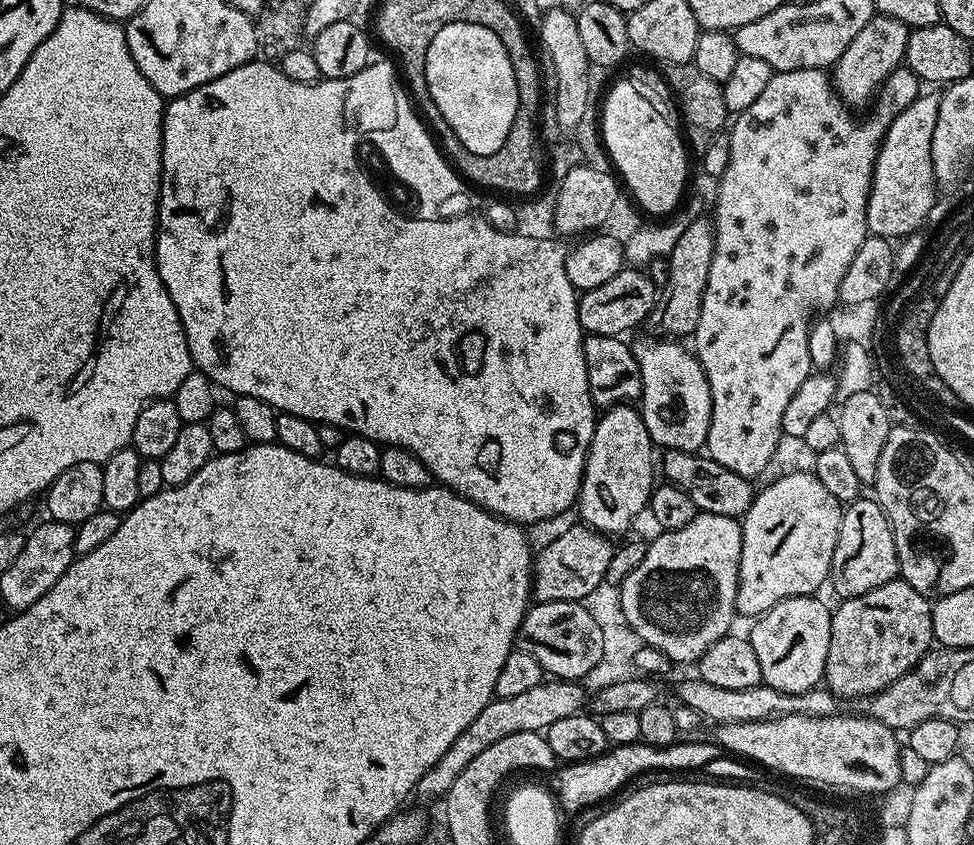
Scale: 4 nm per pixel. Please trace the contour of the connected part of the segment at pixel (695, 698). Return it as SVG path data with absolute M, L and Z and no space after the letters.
M693 676L680 681L676 686L676 697L682 704L694 708L707 721L712 720L714 724L729 724L730 722L762 722L763 720L773 720L779 716L809 716L810 718L822 718L823 716L837 715L838 697L835 696L826 686L817 686L806 690L802 694L786 694L782 690L774 690L770 685L761 682L758 686L750 686L747 690L727 690L720 686L713 686Z

